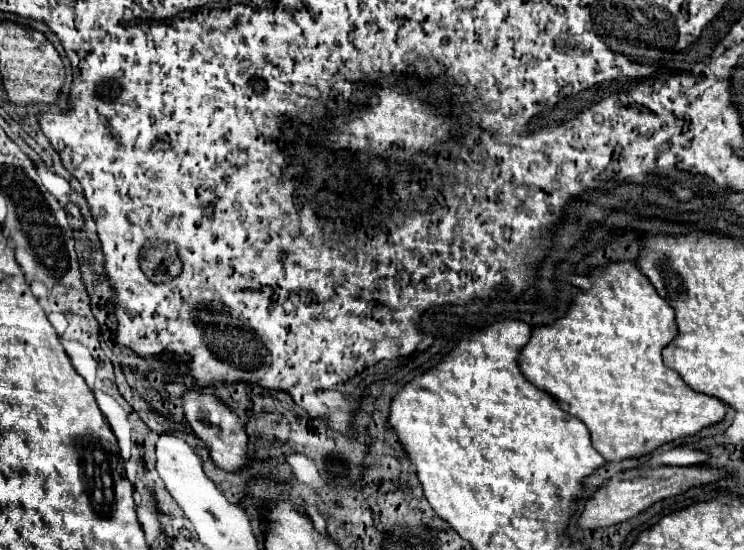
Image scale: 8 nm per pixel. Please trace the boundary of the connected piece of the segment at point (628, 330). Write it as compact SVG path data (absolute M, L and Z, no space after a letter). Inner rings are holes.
M621 260L599 268L599 272L589 272L587 278L591 288L575 294L565 316L553 324L535 326L531 330L531 338L517 358L523 376L539 390L551 394L565 412L585 422L593 448L599 450L605 460L619 462L649 454L663 442L697 434L701 428L723 420L725 406L719 398L695 392L675 370L663 364L661 350L675 338L677 326L673 308L655 292L647 276L643 276L633 262Z

